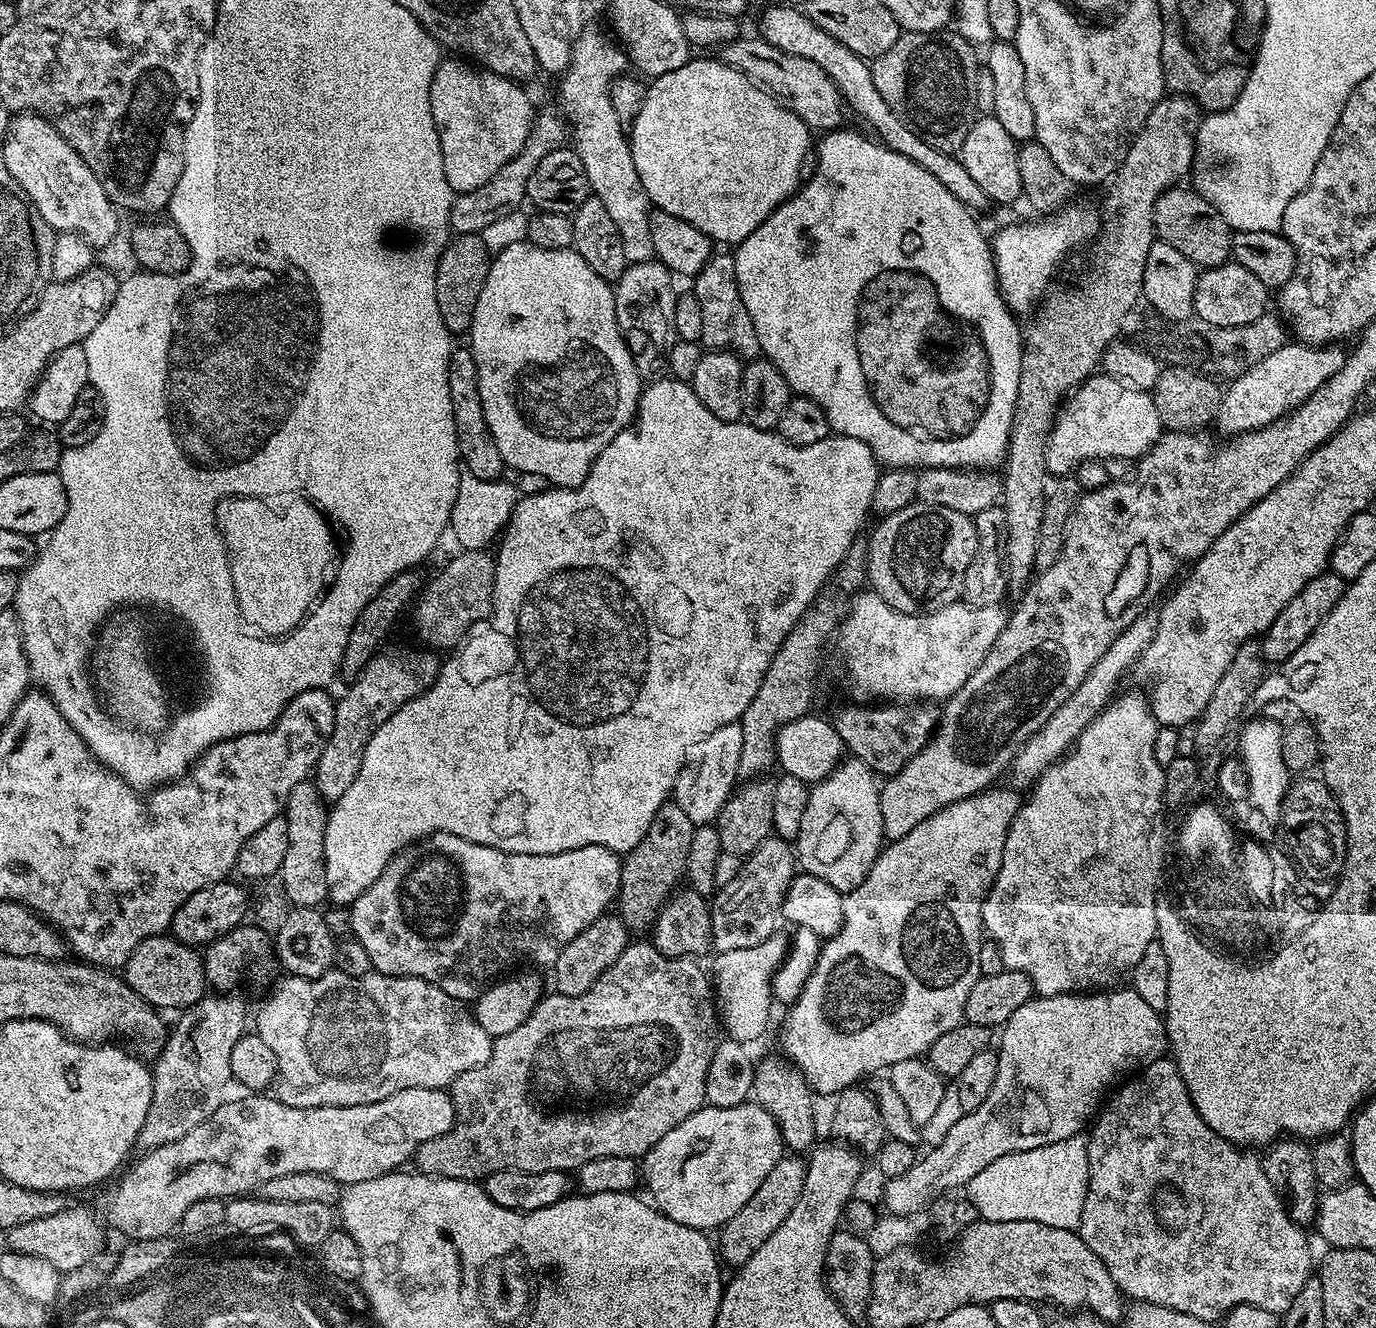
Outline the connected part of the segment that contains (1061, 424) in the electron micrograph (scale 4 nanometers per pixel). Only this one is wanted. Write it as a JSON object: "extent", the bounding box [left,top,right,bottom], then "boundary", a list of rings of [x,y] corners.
{"extent":[1046,374,1162,477],"boundary":[[[1093,374],[1067,397],[1066,403],[1059,409],[1056,425],[1048,435],[1046,466],[1053,477],[1058,477],[1075,473],[1077,469],[1084,466],[1082,464],[1087,465],[1093,461],[1135,462],[1155,446],[1161,435],[1162,425],[1158,418],[1158,410],[1147,391],[1134,388],[1122,380],[1115,380],[1113,376],[1107,374]]]}

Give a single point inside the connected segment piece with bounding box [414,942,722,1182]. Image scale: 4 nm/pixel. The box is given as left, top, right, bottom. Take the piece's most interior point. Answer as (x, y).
(608, 1073)

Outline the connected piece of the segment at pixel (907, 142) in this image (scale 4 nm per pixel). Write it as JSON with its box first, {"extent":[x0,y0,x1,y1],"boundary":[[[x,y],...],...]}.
{"extent":[759,7,990,214],"boundary":[[[799,7],[766,9],[764,17],[760,20],[759,35],[766,42],[770,42],[770,46],[778,46],[778,50],[786,54],[818,62],[818,66],[822,66],[822,70],[830,74],[834,86],[838,86],[843,103],[847,107],[849,104],[853,114],[858,119],[865,120],[876,131],[875,139],[885,148],[894,150],[910,158],[910,162],[918,162],[918,166],[930,170],[930,174],[934,174],[934,178],[938,178],[938,182],[942,182],[942,186],[946,186],[946,190],[950,190],[950,194],[954,194],[954,198],[958,198],[958,202],[965,204],[973,213],[981,214],[980,212],[990,208],[987,194],[982,190],[982,186],[978,186],[978,182],[974,182],[974,178],[970,178],[966,166],[962,166],[959,155],[939,152],[934,150],[934,146],[922,142],[922,138],[918,138],[918,134],[914,134],[914,130],[907,128],[898,118],[898,114],[890,110],[886,98],[878,94],[869,61],[863,56],[856,56],[854,50],[846,50],[846,46],[842,46],[838,38],[830,38],[830,34],[826,34],[826,30],[822,30],[810,17],[805,16]]]}

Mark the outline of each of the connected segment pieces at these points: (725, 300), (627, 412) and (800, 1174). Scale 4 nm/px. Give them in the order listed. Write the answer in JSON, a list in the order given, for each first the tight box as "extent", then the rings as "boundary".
[{"extent":[694,251,761,361],"boundary":[[[717,251],[702,266],[702,270],[694,278],[694,293],[701,304],[702,334],[699,343],[708,350],[727,350],[740,357],[741,361],[755,360],[761,355],[758,334],[754,334],[754,322],[750,322],[750,314],[746,314],[746,306],[742,302],[742,294],[736,281],[736,257]]]},{"extent":[470,242,642,488],"boundary":[[[523,242],[508,246],[491,257],[492,265],[486,274],[486,286],[478,294],[478,306],[474,306],[474,318],[470,329],[470,347],[474,354],[474,366],[478,366],[478,394],[482,398],[482,414],[486,414],[486,426],[494,434],[494,443],[498,445],[498,454],[502,454],[509,469],[529,472],[532,476],[541,476],[549,480],[549,485],[558,488],[577,488],[592,468],[592,463],[610,446],[610,442],[622,429],[632,423],[636,407],[640,405],[642,381],[634,366],[624,335],[620,333],[616,317],[616,293],[613,285],[598,276],[590,268],[585,258],[572,248],[562,250],[542,250],[538,246]]]},{"extent":[718,1157,807,1266],"boundary":[[[781,1157],[779,1162],[775,1164],[774,1170],[770,1170],[765,1181],[754,1192],[753,1197],[742,1206],[738,1214],[723,1224],[718,1232],[720,1235],[718,1256],[725,1265],[739,1266],[744,1264],[753,1256],[754,1250],[758,1250],[763,1242],[766,1242],[778,1230],[778,1226],[794,1210],[794,1205],[798,1202],[799,1195],[802,1194],[806,1168],[807,1165],[801,1157]]]}]

